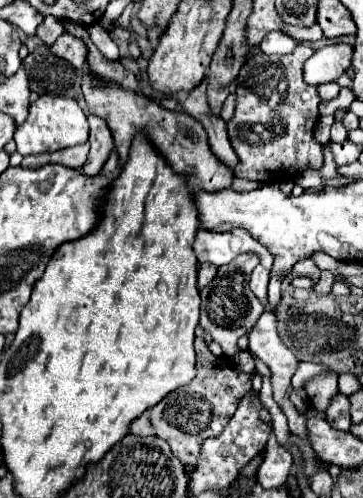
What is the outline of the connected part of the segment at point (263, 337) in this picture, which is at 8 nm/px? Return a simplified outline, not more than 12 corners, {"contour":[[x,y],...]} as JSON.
{"contour":[[264,311],[250,331],[250,351],[270,367],[272,391],[290,431],[310,445],[306,417],[288,399],[300,359]]}

